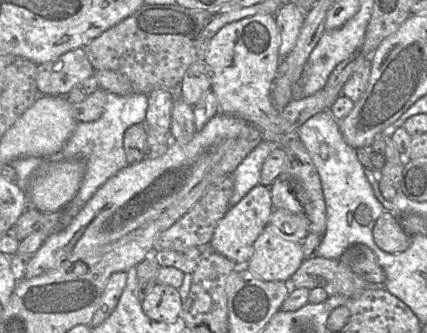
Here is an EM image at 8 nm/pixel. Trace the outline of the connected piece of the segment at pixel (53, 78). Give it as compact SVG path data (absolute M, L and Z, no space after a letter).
M83 47L76 48L37 65L37 89L42 95L66 96L74 86L92 77L94 72Z

